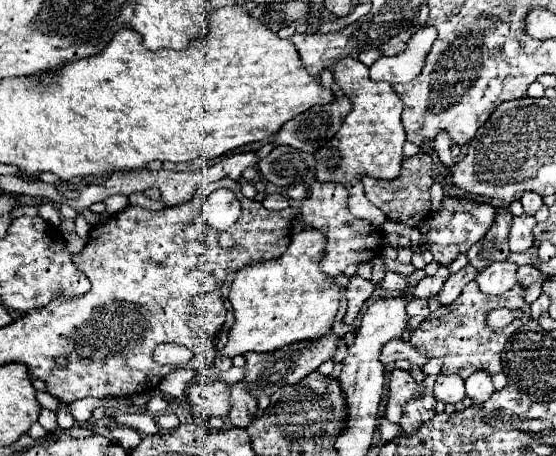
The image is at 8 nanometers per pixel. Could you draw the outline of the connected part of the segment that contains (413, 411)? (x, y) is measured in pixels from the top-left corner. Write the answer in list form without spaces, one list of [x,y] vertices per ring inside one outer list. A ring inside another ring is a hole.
[[[422,395],[422,397],[414,397],[404,405],[404,415],[400,421],[400,427],[404,433],[412,433],[416,427],[420,427],[424,421],[434,417],[436,409],[436,399],[432,395]]]

